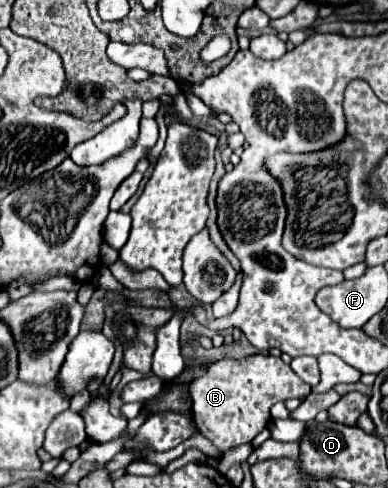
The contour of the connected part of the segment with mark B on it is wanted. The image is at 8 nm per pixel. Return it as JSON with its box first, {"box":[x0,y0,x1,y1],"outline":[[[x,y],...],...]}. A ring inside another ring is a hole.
{"box":[189,354,311,450],"outline":[[[257,354],[211,364],[209,372],[203,378],[197,378],[189,390],[193,400],[193,420],[197,422],[199,432],[205,438],[211,438],[217,448],[227,450],[251,442],[259,432],[263,432],[271,420],[269,408],[275,402],[303,398],[311,392],[311,386],[305,384],[281,358]]]}

